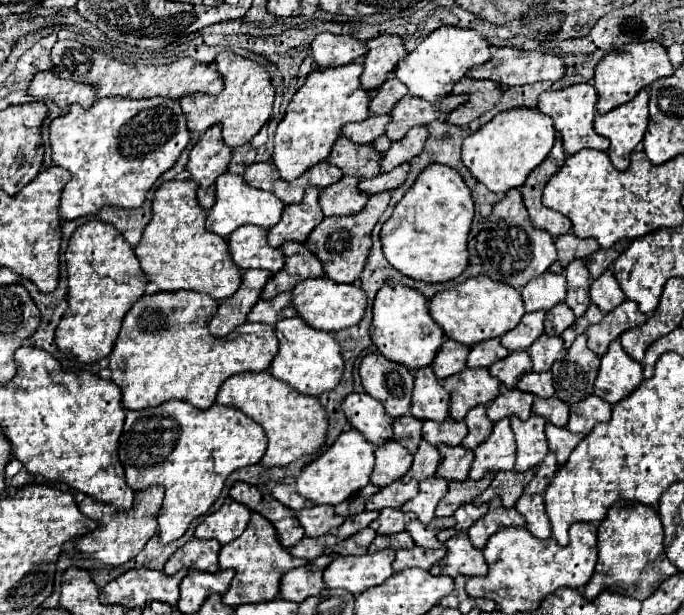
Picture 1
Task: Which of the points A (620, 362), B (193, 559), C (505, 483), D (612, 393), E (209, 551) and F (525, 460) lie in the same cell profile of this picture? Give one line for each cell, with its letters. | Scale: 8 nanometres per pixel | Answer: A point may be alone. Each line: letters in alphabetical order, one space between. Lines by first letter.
A D
B E
C
F

